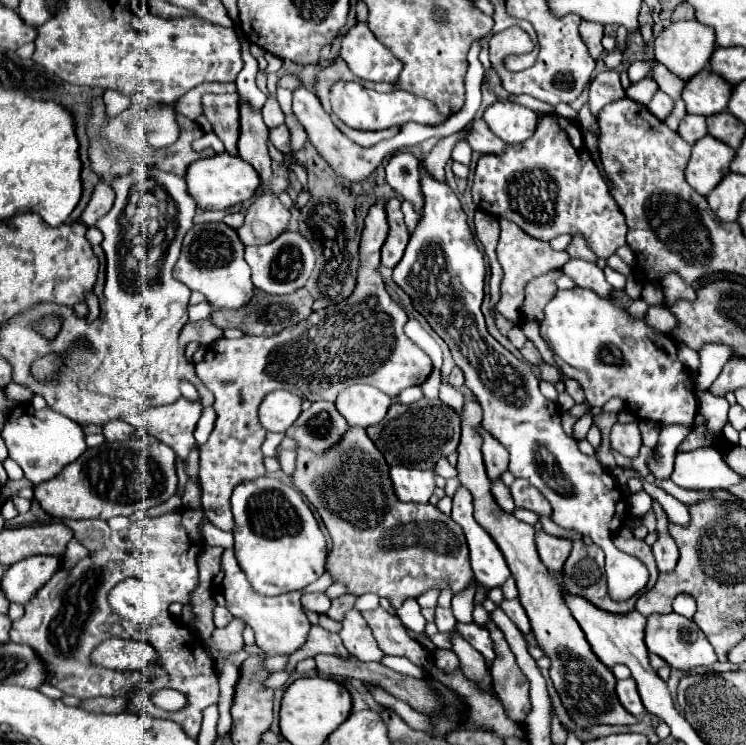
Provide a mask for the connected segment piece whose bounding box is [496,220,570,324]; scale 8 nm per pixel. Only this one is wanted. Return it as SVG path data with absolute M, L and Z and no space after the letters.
M500 220L500 228L502 228L502 232L500 232L500 242L498 242L498 248L496 248L496 256L498 256L498 262L504 270L504 278L502 278L500 300L496 304L496 310L502 316L506 316L510 322L520 324L520 320L522 320L520 306L522 306L522 300L524 300L524 286L536 276L542 276L550 270L560 270L570 260L570 256L566 252L552 250L548 242L542 242L542 240L536 240L536 238L528 236L524 230L520 230L510 220Z

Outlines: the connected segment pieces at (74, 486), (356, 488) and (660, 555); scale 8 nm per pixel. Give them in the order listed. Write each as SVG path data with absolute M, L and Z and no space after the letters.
M140 434L126 442L106 442L100 448L88 448L76 462L68 464L60 476L34 486L34 500L52 518L102 518L132 516L138 510L152 508L176 494L176 454L150 434Z
M350 428L344 440L322 456L308 450L298 450L292 482L294 488L300 490L310 504L314 504L324 526L328 528L332 552L328 554L326 570L336 580L344 582L350 594L360 596L374 592L378 596L386 596L392 602L392 608L398 608L406 598L416 598L428 588L452 588L458 592L472 580L474 574L462 528L432 504L402 504L396 500L388 476L388 464L378 448L368 440L364 428Z
M658 522L656 530L658 530L658 540L652 546L652 552L656 556L658 570L660 572L670 572L670 570L674 570L674 566L678 562L678 548L676 548L674 540L666 532L666 522Z

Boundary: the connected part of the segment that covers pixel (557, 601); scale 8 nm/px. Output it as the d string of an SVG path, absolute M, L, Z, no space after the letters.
M464 394L462 440L456 450L458 452L458 464L456 464L458 480L462 482L464 488L470 490L470 494L474 498L474 518L496 540L500 552L504 554L504 558L508 562L508 568L516 580L518 600L532 622L532 632L536 636L538 646L542 648L544 656L548 656L552 662L550 664L550 680L552 680L566 712L570 714L570 720L582 728L590 728L596 724L626 724L626 726L636 724L638 720L634 716L630 716L630 712L626 712L626 708L622 708L622 704L614 692L616 678L614 678L612 670L606 668L606 664L602 664L594 656L582 628L572 618L570 610L564 606L554 580L550 580L546 566L540 562L536 546L534 546L534 534L536 534L534 526L516 520L514 514L504 512L492 498L490 480L486 476L482 450L480 450L482 436L476 430L476 428L480 428L480 422L482 422L480 404L476 400L472 400L468 394Z

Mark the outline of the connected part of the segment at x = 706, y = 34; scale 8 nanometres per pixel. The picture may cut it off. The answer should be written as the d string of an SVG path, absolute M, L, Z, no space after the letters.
M680 20L672 22L668 28L660 32L660 36L652 44L654 56L660 64L664 64L670 72L680 76L682 80L690 80L694 74L704 70L708 66L708 60L716 48L714 42L714 30L696 22L696 20Z

